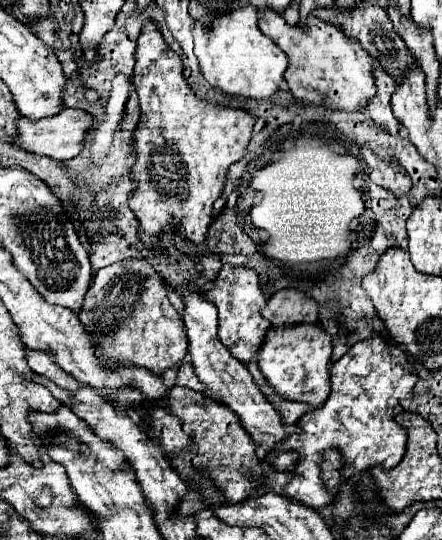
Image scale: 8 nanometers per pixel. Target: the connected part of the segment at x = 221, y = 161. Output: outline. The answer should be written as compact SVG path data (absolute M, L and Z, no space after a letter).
M144 22L144 30L138 38L134 58L136 58L136 66L134 66L132 82L140 98L142 116L140 116L138 130L134 132L138 156L132 174L134 180L138 182L138 188L130 196L128 204L130 210L136 214L136 218L140 220L140 240L144 242L144 246L160 250L158 234L162 232L162 228L164 226L180 228L178 224L182 222L184 236L194 244L202 244L208 226L212 222L212 204L222 194L228 168L244 156L256 124L256 116L240 108L210 104L198 98L188 86L188 82L184 80L180 56L164 42L156 22Z

